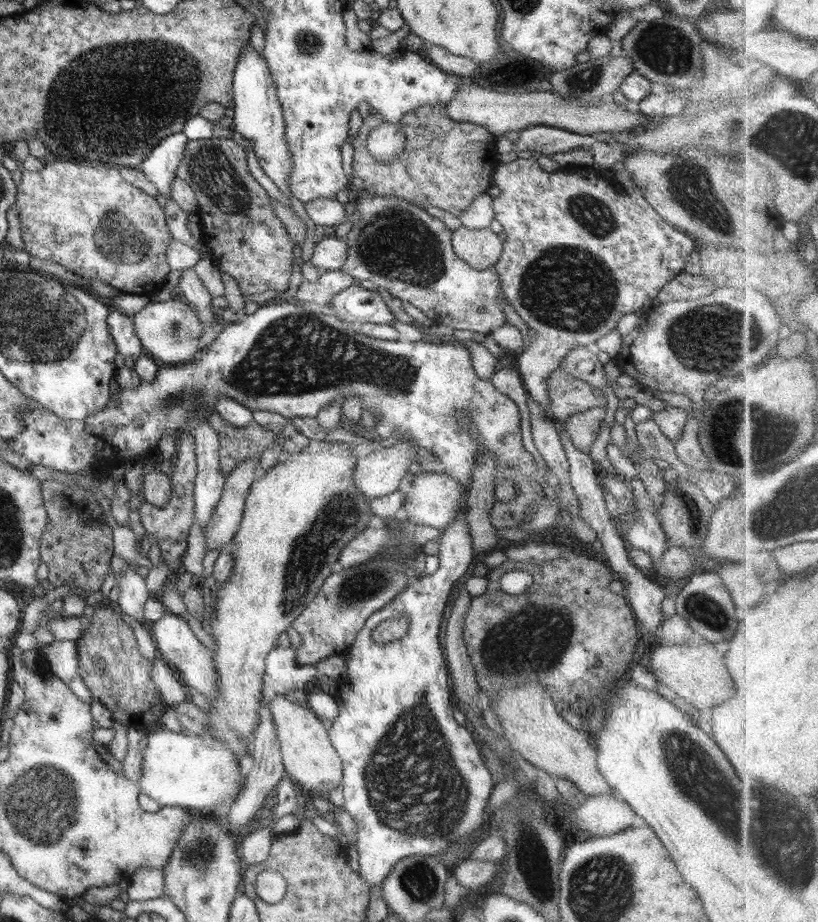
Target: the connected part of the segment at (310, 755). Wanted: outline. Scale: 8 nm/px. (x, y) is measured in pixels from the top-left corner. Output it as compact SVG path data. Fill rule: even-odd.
M286 695L269 699L269 709L281 744L286 776L314 798L325 798L342 783L343 762L332 746L328 726L306 704L292 703Z

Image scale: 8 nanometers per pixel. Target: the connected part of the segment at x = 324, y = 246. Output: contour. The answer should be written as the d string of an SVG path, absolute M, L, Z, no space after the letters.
M329 235L315 244L310 262L314 267L325 268L327 271L339 270L346 262L349 246L344 238Z

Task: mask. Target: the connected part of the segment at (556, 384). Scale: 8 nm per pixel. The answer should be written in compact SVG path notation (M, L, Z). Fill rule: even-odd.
M556 368L547 382L549 414L558 421L566 421L577 412L591 408L606 408L602 389L570 376L563 368Z

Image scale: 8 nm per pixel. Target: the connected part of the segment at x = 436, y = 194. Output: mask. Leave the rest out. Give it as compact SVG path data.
M428 105L417 108L399 122L405 134L402 156L390 164L384 164L377 162L366 148L368 134L383 122L382 115L371 111L353 141L353 176L362 178L366 194L393 196L423 209L429 204L459 216L478 194L488 191L492 184L490 175L499 163L498 137L486 127L452 120L444 107Z

